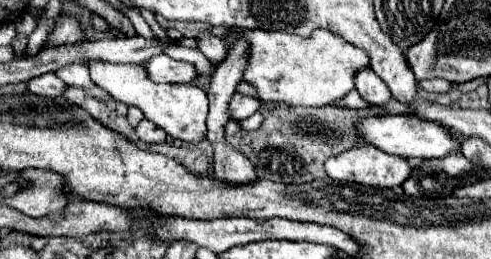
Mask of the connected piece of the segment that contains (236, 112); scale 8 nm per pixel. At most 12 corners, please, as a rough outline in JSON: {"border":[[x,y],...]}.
{"border":[[235,93],[227,113],[231,119],[247,119],[259,107],[257,97]]}

